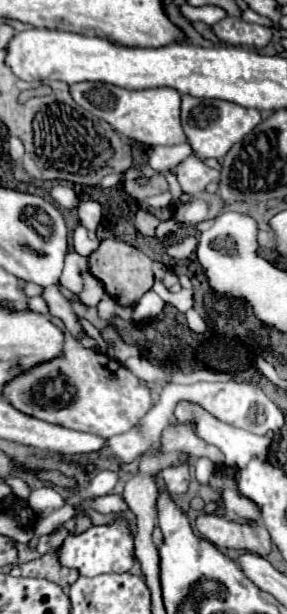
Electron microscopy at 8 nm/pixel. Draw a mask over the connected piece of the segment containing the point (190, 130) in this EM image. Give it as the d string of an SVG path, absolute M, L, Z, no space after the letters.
M182 96L182 126L188 142L200 158L222 158L230 148L240 142L248 132L260 124L260 112L254 108L242 108L224 100L198 100L194 96Z

